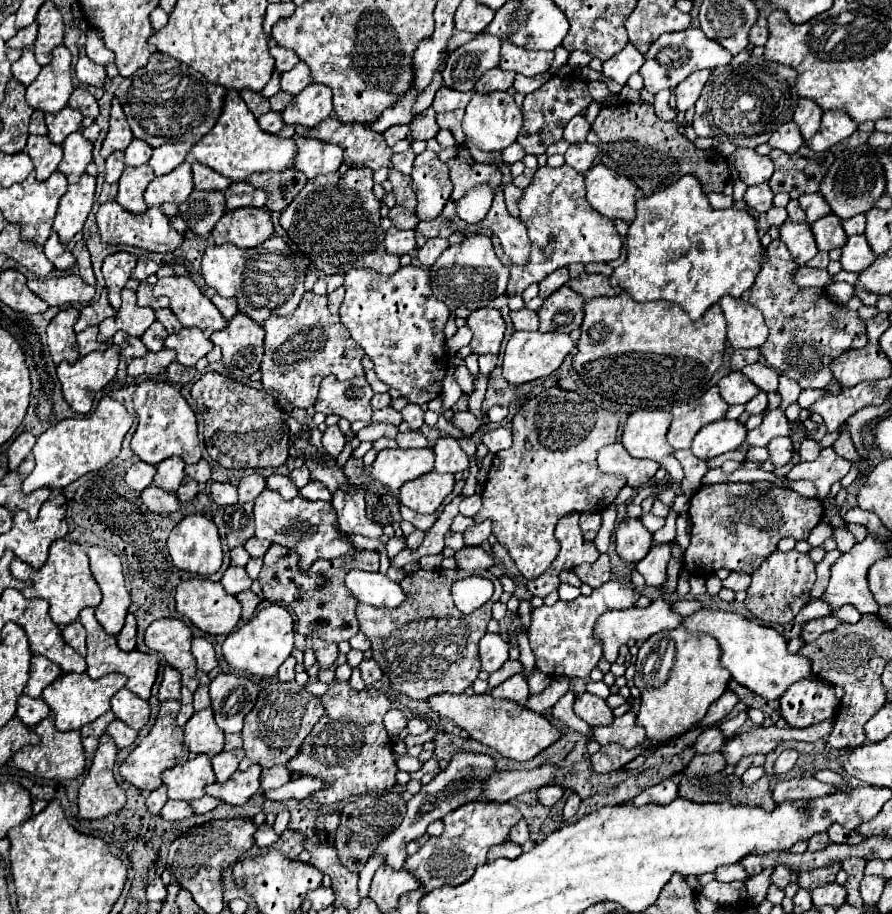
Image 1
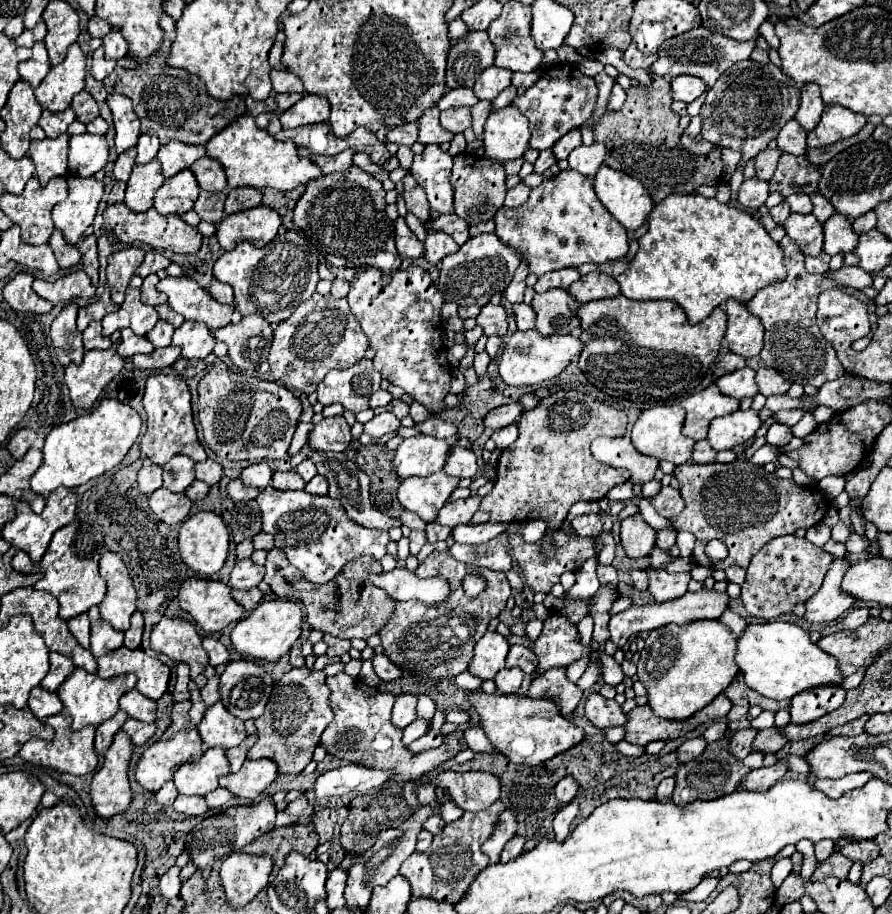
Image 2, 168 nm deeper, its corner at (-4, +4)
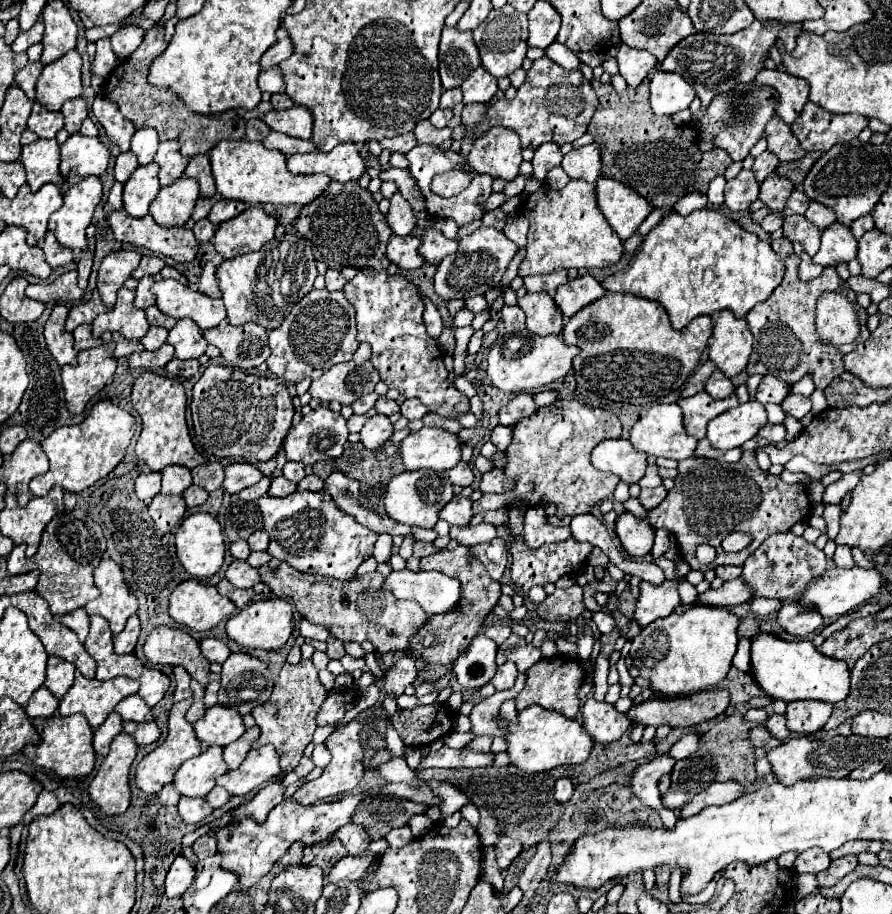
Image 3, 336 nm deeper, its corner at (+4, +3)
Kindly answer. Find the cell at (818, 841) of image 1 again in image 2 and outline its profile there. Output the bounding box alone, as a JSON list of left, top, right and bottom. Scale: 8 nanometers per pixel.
[816,840,834,862]

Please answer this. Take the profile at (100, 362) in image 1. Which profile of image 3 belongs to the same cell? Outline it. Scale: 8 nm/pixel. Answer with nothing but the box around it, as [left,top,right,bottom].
[62,341,116,413]

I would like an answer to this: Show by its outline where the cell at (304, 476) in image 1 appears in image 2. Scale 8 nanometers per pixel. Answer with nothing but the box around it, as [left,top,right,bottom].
[296,458,316,482]

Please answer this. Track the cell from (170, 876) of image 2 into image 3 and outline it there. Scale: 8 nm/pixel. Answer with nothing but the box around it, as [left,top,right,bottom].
[166,857,194,897]

